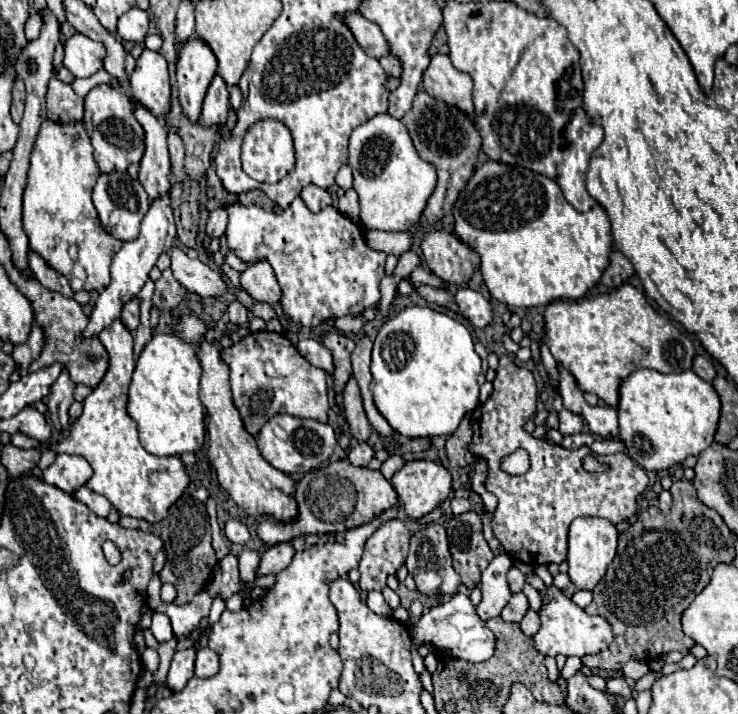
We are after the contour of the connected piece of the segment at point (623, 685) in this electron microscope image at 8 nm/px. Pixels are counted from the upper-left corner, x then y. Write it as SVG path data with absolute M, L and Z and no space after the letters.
M609 678L607 680L607 692L611 694L621 694L625 698L631 698L633 696L633 690L631 686L625 682L625 678Z

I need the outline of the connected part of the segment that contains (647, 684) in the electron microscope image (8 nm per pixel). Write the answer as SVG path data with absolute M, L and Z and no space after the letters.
M649 670L643 678L639 678L639 680L635 682L635 690L649 690L649 688L655 684L657 678L661 678L661 672L657 672L657 670Z

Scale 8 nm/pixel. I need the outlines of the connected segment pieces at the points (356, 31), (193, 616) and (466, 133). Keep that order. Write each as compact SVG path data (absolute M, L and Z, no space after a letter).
M359 12L353 14L345 14L347 18L347 26L353 32L353 36L357 38L359 46L373 58L383 58L391 54L391 48L387 48L387 38L383 36L381 28L373 22L369 22L367 18L363 18Z
M199 592L199 596L195 596L187 606L177 606L177 604L169 604L169 610L165 612L171 618L173 624L173 632L177 636L187 636L203 616L209 614L211 608L211 596L207 596L207 592Z
M423 90L417 92L417 96L413 100L413 108L403 116L401 122L407 126L419 156L423 160L431 162L437 170L439 180L427 202L427 208L423 212L423 220L421 220L421 224L433 224L435 220L439 220L443 214L447 214L451 210L459 192L463 190L469 176L473 174L475 164L477 164L477 154L481 150L481 136L479 136L475 124L471 122L471 118L467 118L457 108L431 98Z

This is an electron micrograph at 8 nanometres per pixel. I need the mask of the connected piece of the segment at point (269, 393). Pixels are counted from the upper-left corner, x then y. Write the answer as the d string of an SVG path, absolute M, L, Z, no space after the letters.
M267 330L251 332L231 348L225 348L221 356L231 368L233 402L241 412L249 434L257 436L261 426L275 414L291 414L297 418L327 422L327 374L321 368L311 366L283 334Z

